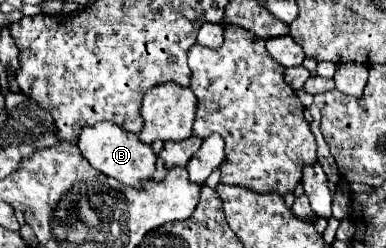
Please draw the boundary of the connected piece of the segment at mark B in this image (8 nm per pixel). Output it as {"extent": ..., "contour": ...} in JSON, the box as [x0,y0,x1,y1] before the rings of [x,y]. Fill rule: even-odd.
{"extent":[77,122,155,188],"contour":[[[99,122],[95,126],[87,126],[81,130],[79,140],[77,140],[77,148],[89,160],[89,164],[93,168],[97,168],[99,172],[103,172],[105,176],[111,176],[127,186],[139,188],[141,182],[151,178],[155,172],[155,152],[151,150],[149,144],[143,144],[137,138],[139,138],[137,134],[127,132],[127,130],[119,128],[117,124]]]}

